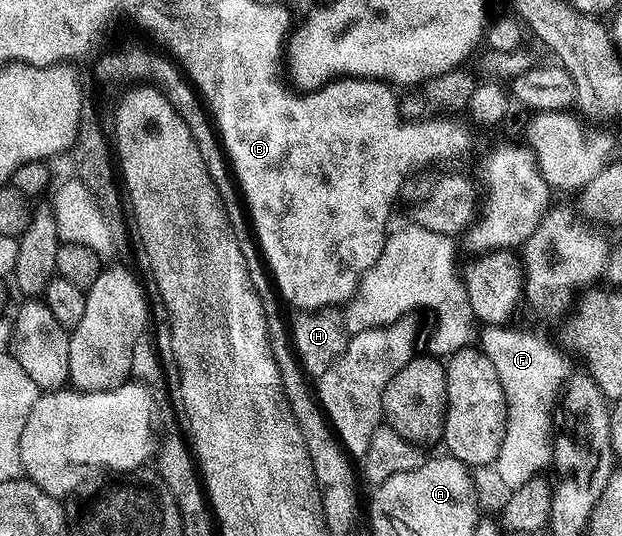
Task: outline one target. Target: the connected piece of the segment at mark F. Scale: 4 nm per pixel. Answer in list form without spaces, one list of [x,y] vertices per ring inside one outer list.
[[[510,324],[483,325],[480,330],[480,349],[488,360],[492,360],[496,376],[500,376],[500,388],[504,388],[506,431],[504,444],[500,444],[496,469],[499,480],[510,492],[539,477],[542,469],[551,465],[556,411],[560,406],[560,395],[572,373],[571,359],[565,349],[557,350],[548,339],[528,330],[513,330],[512,327]]]

